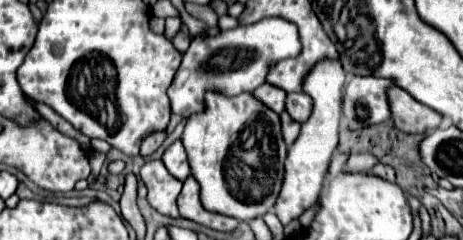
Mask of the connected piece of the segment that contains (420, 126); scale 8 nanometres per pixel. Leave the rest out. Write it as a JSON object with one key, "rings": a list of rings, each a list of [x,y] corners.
{"rings":[[[392,86],[388,90],[388,102],[394,126],[406,134],[422,134],[438,128],[442,116],[428,106],[416,102],[406,90]]]}

